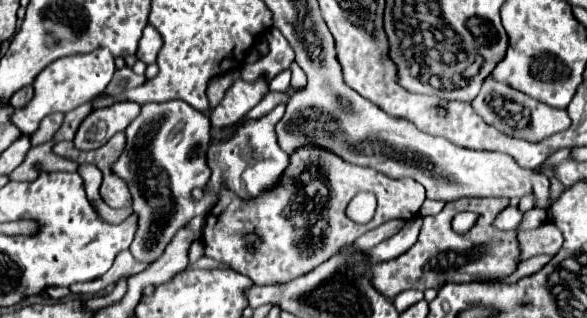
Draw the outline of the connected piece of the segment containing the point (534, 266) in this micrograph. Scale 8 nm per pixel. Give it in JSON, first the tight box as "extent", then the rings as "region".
{"extent":[494,256,552,282],"region":[[[534,256],[534,258],[528,258],[528,260],[520,262],[518,268],[516,268],[510,276],[506,276],[506,278],[502,278],[502,280],[494,280],[494,282],[518,282],[518,280],[522,280],[522,278],[526,278],[526,276],[532,276],[532,274],[536,274],[538,270],[542,270],[542,268],[550,262],[550,258],[552,258],[552,256]]]}

